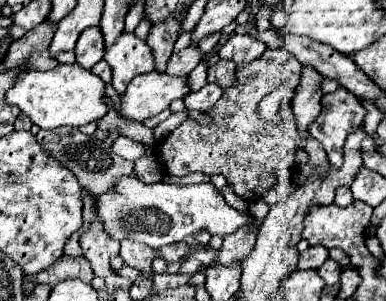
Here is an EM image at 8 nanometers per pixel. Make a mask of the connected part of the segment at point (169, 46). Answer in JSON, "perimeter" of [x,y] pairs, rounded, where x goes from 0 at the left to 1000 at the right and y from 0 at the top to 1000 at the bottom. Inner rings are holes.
{"perimeter":[[[474,56],[459,63],[459,76],[417,76],[417,90],[396,90],[391,110],[386,110],[381,150],[396,169],[407,243],[417,243],[417,236],[427,243],[433,203],[448,176],[448,150],[453,150],[464,96],[469,96],[469,70],[474,70]]]}

